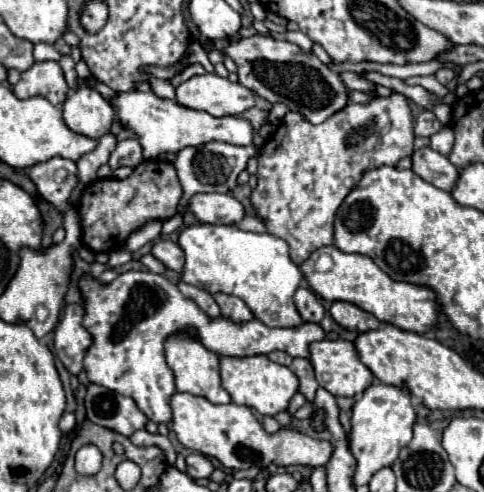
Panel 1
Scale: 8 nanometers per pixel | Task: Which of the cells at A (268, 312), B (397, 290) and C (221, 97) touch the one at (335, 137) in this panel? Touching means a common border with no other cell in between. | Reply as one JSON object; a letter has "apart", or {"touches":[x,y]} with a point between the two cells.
{"A":{"touches":[286,243]},"B":{"touches":[314,251]},"C":"apart"}

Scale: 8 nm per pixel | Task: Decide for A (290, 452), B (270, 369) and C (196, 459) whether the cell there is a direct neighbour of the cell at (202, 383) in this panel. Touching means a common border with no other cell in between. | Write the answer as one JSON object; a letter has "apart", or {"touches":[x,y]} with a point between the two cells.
{"A":{"touches":[202,397]},"B":{"touches":[220,380]},"C":"apart"}

